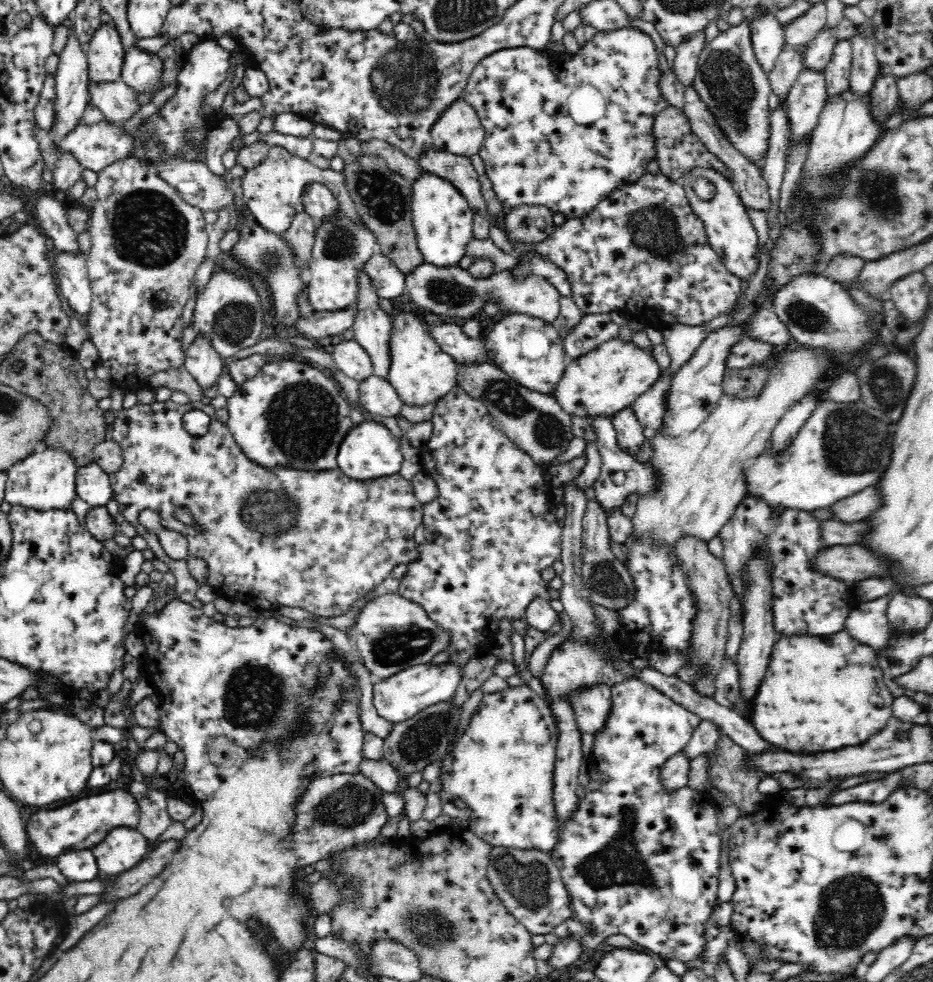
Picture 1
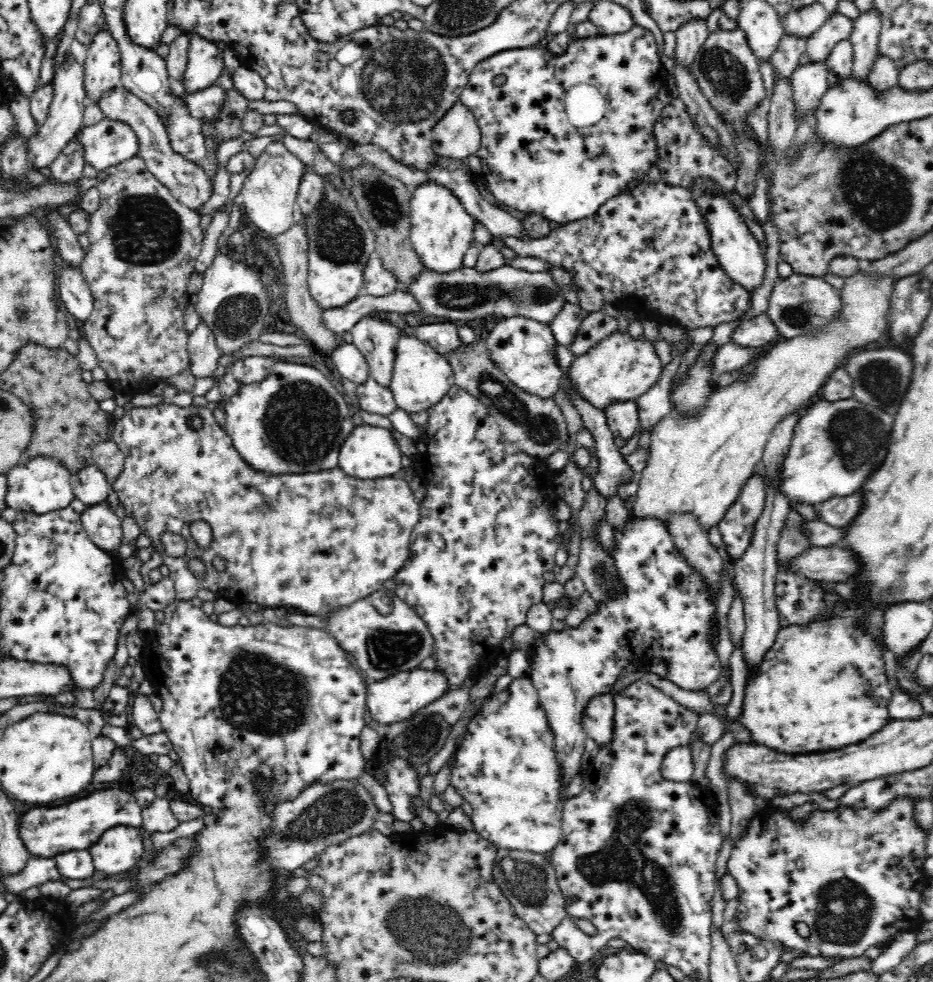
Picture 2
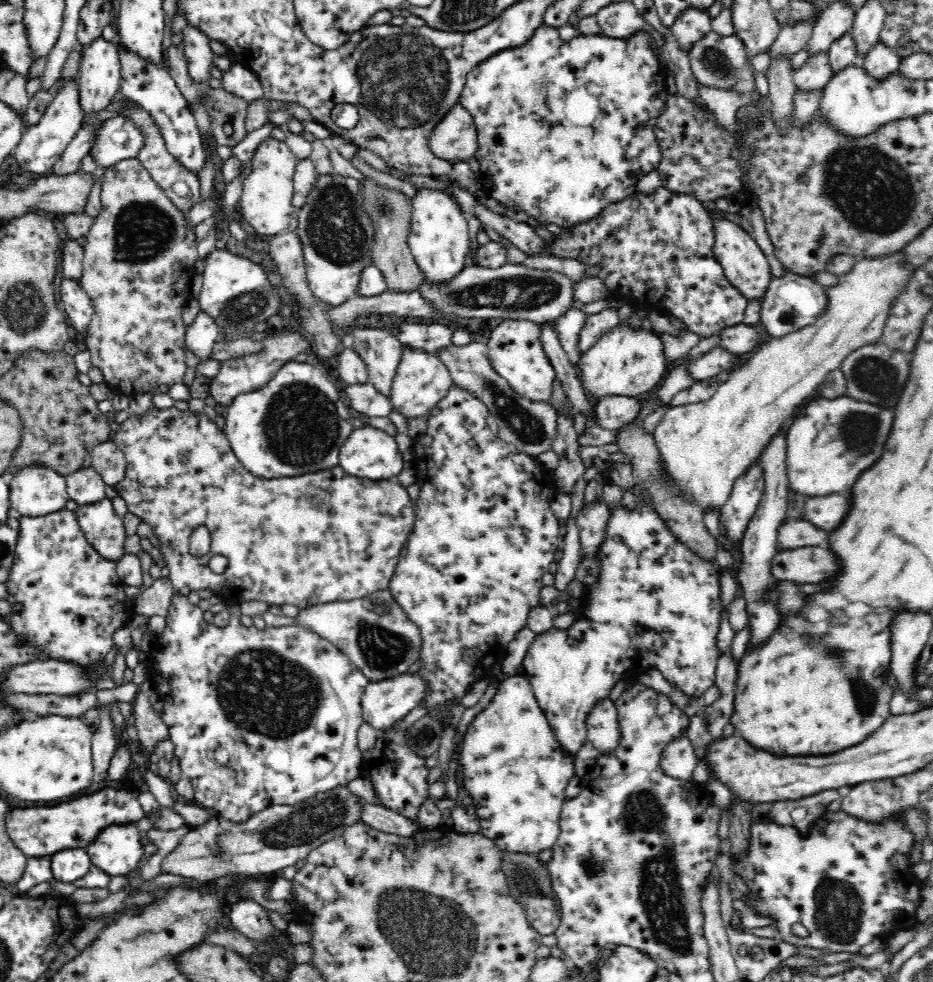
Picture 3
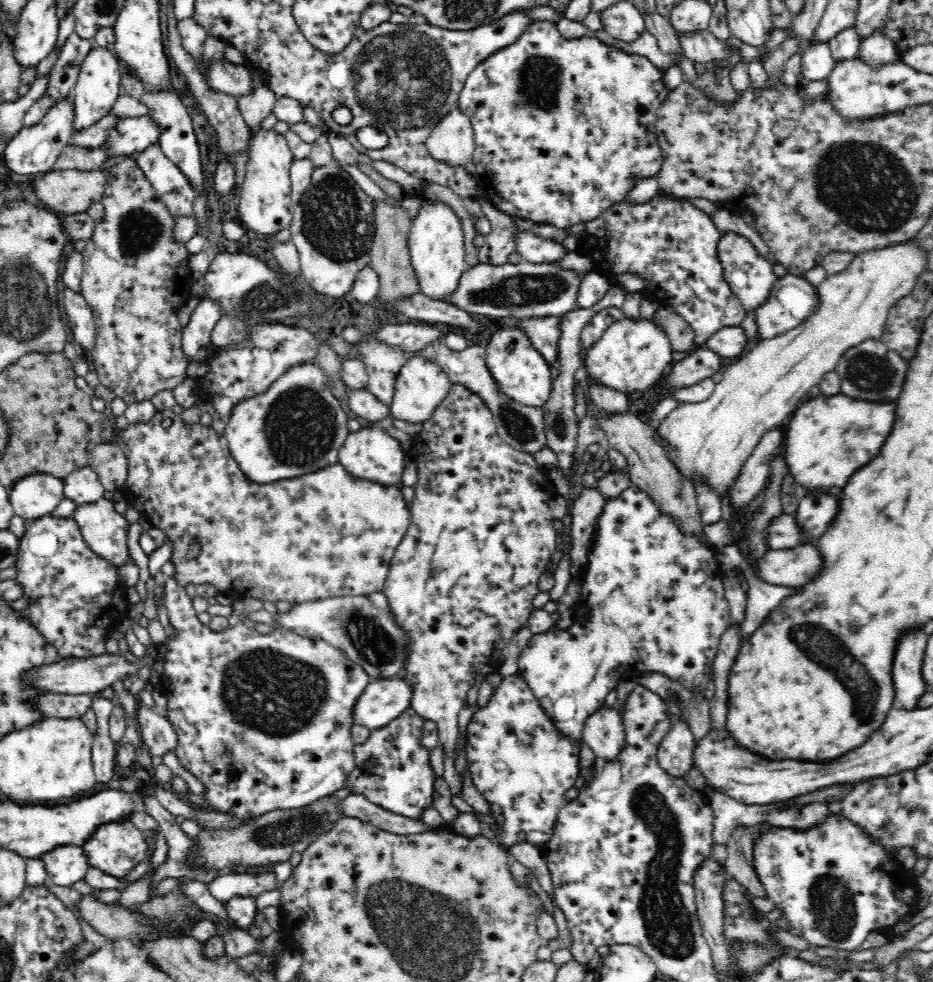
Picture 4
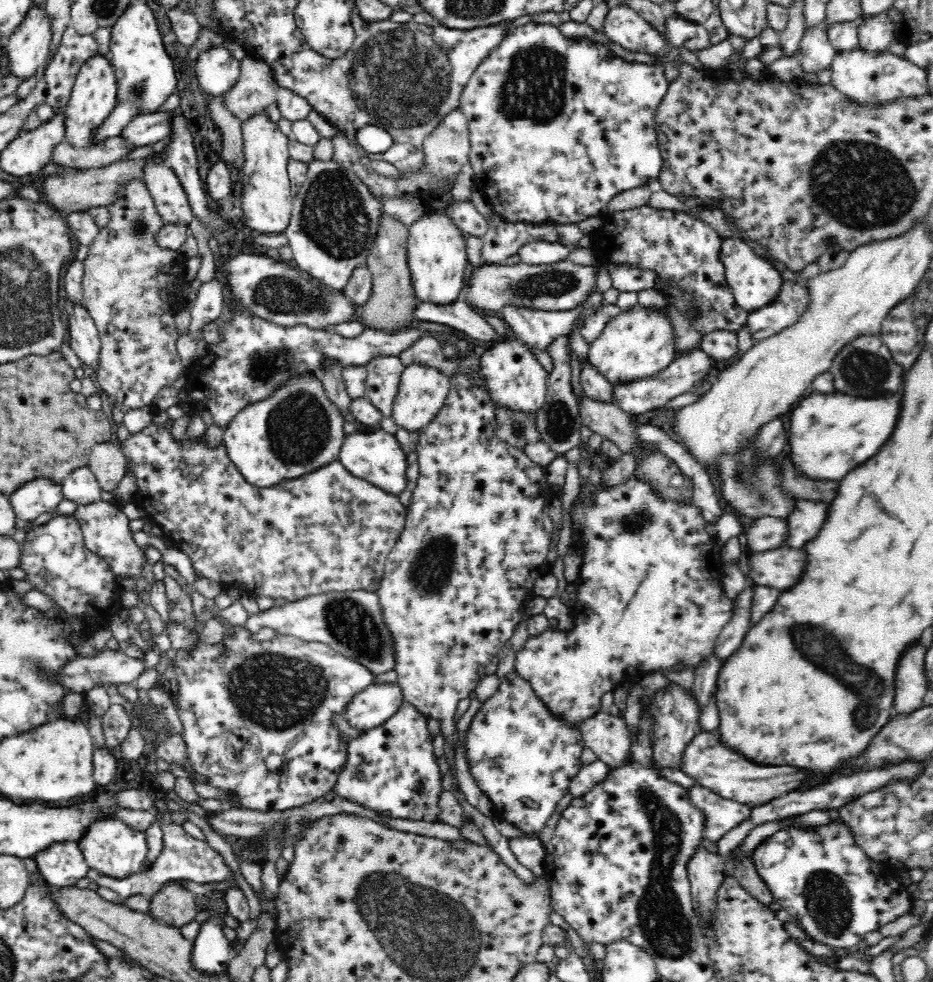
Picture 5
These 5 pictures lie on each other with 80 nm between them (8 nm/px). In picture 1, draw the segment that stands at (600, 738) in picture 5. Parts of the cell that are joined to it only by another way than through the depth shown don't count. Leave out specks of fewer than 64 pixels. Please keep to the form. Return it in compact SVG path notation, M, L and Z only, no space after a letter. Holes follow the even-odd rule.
M598 681L585 687L576 687L561 698L571 706L578 729L592 734L603 727L610 712L611 686Z

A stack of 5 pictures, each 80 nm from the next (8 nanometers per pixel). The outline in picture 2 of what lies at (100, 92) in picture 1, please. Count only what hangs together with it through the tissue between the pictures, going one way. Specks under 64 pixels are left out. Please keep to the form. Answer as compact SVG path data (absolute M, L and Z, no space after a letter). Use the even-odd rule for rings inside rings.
M122 84L106 89L95 103L104 112L105 118L124 122L131 126L137 134L139 144L137 155L146 161L149 172L152 172L160 183L166 185L176 199L193 209L202 208L208 204L208 200L214 194L215 180L206 174L201 163L196 163L172 149L168 132L154 108L136 96L136 93L128 91Z

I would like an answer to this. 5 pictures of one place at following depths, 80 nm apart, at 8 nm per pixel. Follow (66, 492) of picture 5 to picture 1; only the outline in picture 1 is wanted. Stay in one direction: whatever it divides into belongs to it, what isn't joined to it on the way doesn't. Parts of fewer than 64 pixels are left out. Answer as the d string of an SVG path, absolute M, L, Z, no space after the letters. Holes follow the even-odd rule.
M94 462L79 467L75 488L77 497L85 500L91 508L106 507L114 496L109 475Z

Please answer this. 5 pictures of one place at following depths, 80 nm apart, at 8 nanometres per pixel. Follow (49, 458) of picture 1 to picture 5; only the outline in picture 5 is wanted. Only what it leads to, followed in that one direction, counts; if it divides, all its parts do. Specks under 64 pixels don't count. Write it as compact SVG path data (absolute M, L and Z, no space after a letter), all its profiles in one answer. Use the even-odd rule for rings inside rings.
M48 477L23 482L8 495L19 523L34 521L42 514L51 512L63 499L61 483Z

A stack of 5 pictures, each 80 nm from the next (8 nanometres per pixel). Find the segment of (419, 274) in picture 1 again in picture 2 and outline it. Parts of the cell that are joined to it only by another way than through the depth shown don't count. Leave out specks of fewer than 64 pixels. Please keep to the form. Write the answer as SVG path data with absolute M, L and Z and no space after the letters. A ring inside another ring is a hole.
M505 264L490 272L478 272L464 266L450 272L438 272L424 267L409 283L399 283L397 290L410 293L426 314L452 320L518 315L550 324L566 301L563 292L547 271L528 272Z

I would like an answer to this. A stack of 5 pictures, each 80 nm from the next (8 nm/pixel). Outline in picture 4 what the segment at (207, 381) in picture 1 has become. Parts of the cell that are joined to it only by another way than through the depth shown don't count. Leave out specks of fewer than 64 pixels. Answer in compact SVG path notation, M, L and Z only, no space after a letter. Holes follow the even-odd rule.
M200 298L198 306L192 312L189 323L182 332L182 350L189 362L194 360L194 356L202 348L211 344L210 334L214 332L220 316L217 304L207 298Z

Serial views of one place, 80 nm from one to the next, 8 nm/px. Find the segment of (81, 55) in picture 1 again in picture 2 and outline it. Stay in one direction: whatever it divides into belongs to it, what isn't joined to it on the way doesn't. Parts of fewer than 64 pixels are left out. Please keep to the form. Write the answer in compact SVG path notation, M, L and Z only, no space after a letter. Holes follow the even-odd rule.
M70 51L65 54L63 61L54 68L55 75L51 82L54 87L54 98L50 104L48 120L38 126L38 136L29 138L30 159L36 167L42 169L50 166L51 162L62 152L71 138L83 127L82 115L87 105L86 87L84 87L84 62L78 61Z

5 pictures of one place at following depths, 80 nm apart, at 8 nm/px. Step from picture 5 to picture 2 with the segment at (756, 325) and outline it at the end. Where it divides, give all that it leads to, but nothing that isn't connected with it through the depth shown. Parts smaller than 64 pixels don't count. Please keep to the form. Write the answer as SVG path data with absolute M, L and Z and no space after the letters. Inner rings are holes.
M794 272L781 279L772 288L766 310L786 339L822 334L830 322L834 322L834 320L838 320L838 316L842 316L842 312L844 312L842 295L832 284L828 284L823 276L810 276Z

